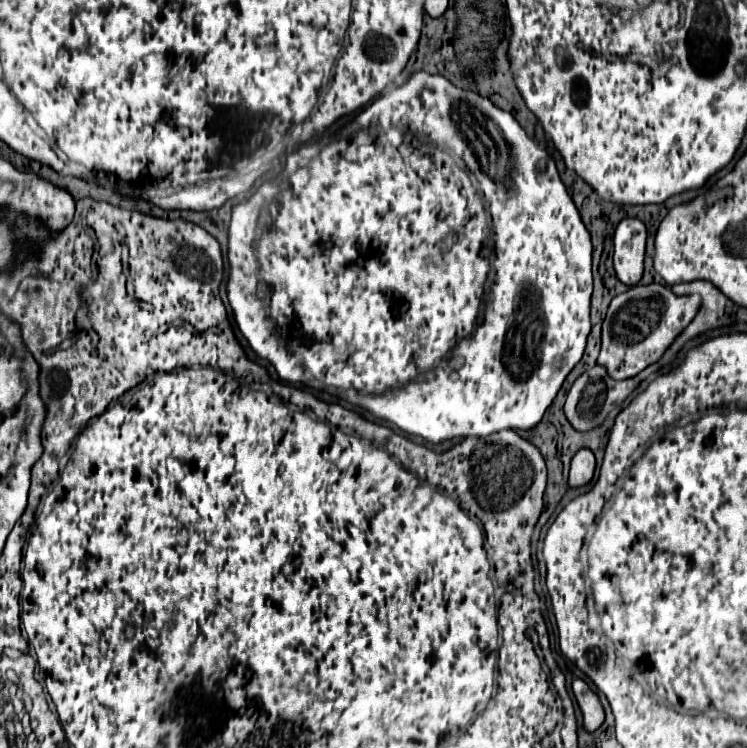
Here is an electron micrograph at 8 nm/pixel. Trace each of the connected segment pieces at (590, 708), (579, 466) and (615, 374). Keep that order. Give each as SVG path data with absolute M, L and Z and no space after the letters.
M576 679L572 683L572 689L574 689L574 695L576 695L576 701L582 709L582 715L584 715L584 727L586 731L596 731L602 723L604 723L604 707L598 699L598 695L590 689L588 683L584 683L582 679Z
M580 449L574 459L572 459L572 465L570 465L570 487L584 487L592 481L594 477L594 471L596 471L596 459L594 459L594 453L588 451L588 449Z
M660 283L636 285L626 293L616 295L602 323L602 349L600 349L598 363L616 381L636 377L648 365L660 361L666 349L696 317L696 311L700 311L698 295L678 297L670 291L670 287Z

